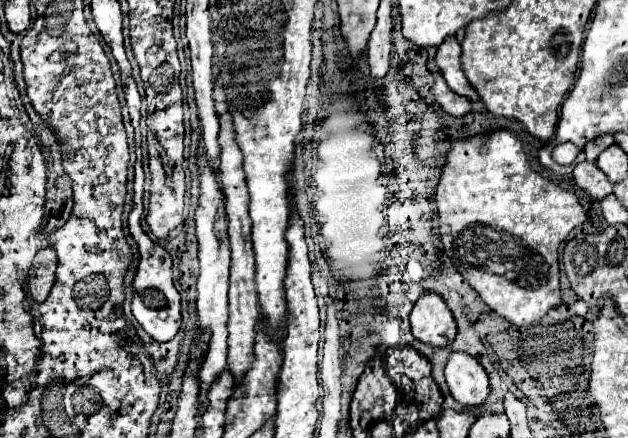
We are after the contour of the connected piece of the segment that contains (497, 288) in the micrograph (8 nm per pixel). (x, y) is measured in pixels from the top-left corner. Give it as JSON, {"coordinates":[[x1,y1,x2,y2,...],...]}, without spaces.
{"coordinates":[[498,129,452,141,434,199,446,255,492,311,520,327,536,323,548,309,560,305,558,247,574,227,586,221,586,211,574,193,546,181,540,173,530,169,522,143,514,133]]}

